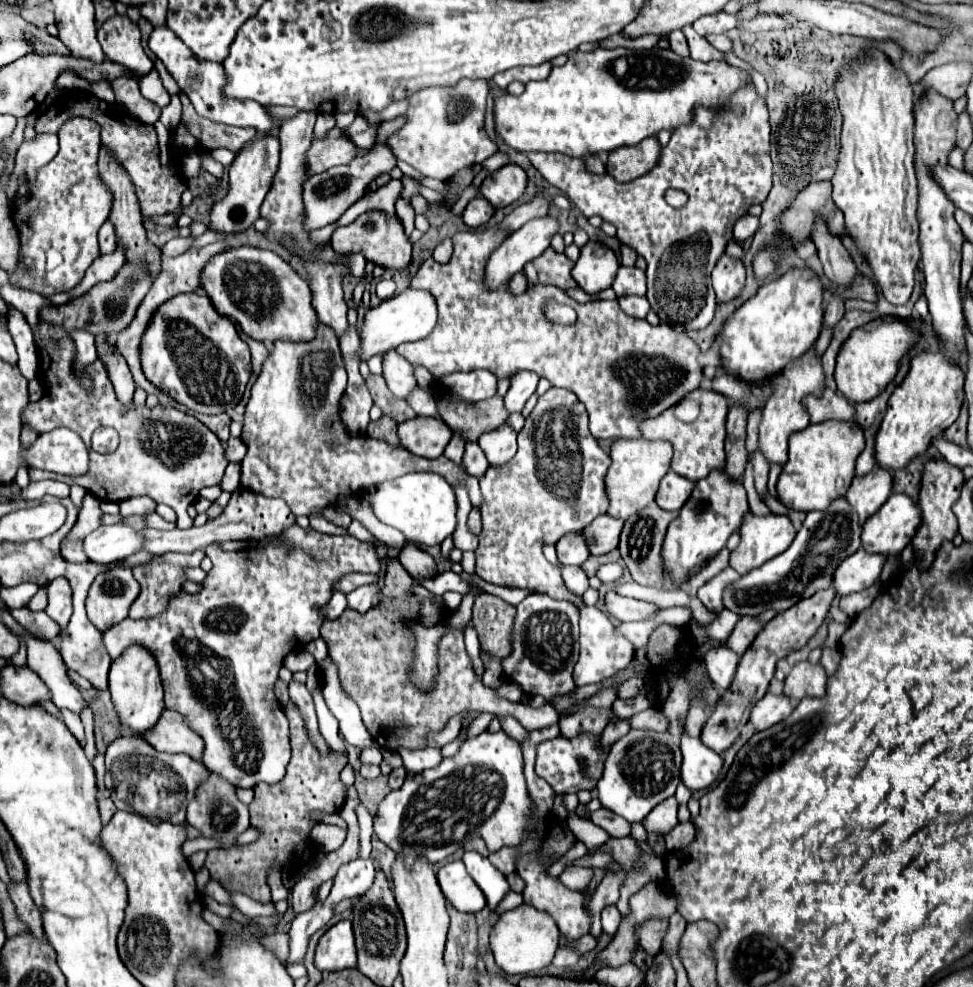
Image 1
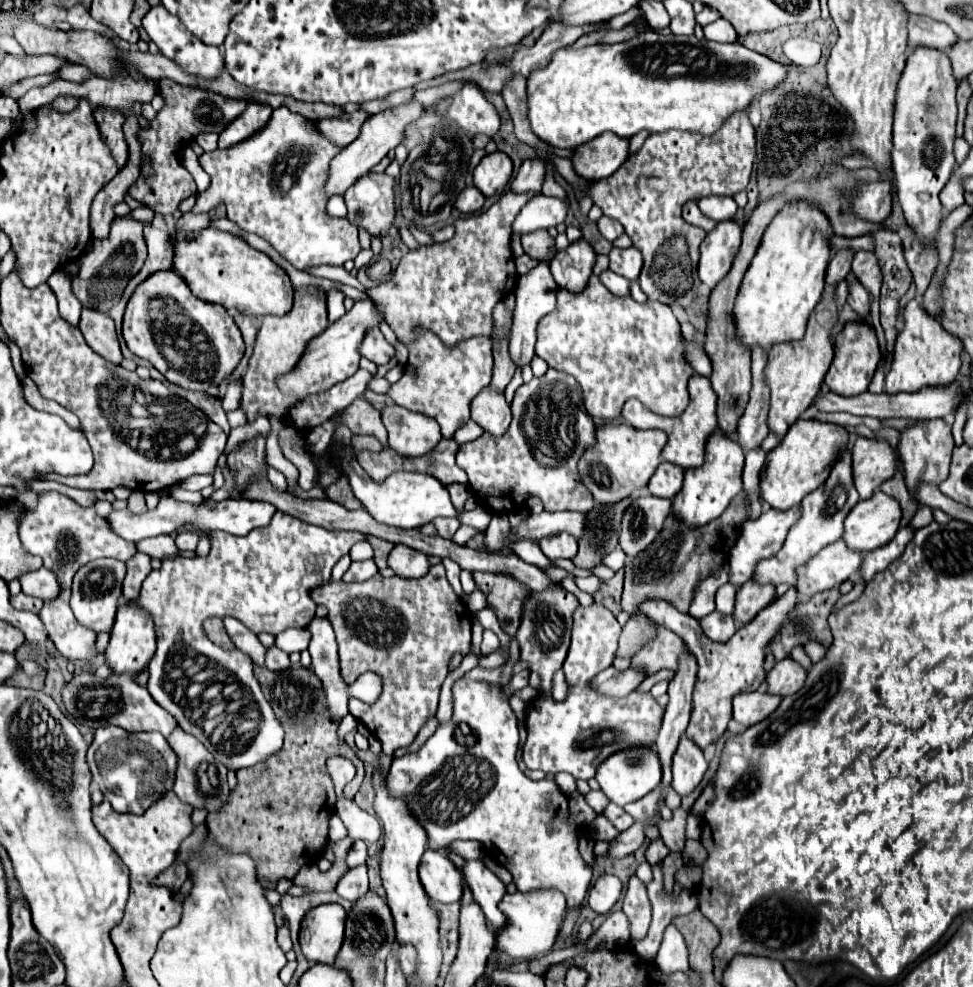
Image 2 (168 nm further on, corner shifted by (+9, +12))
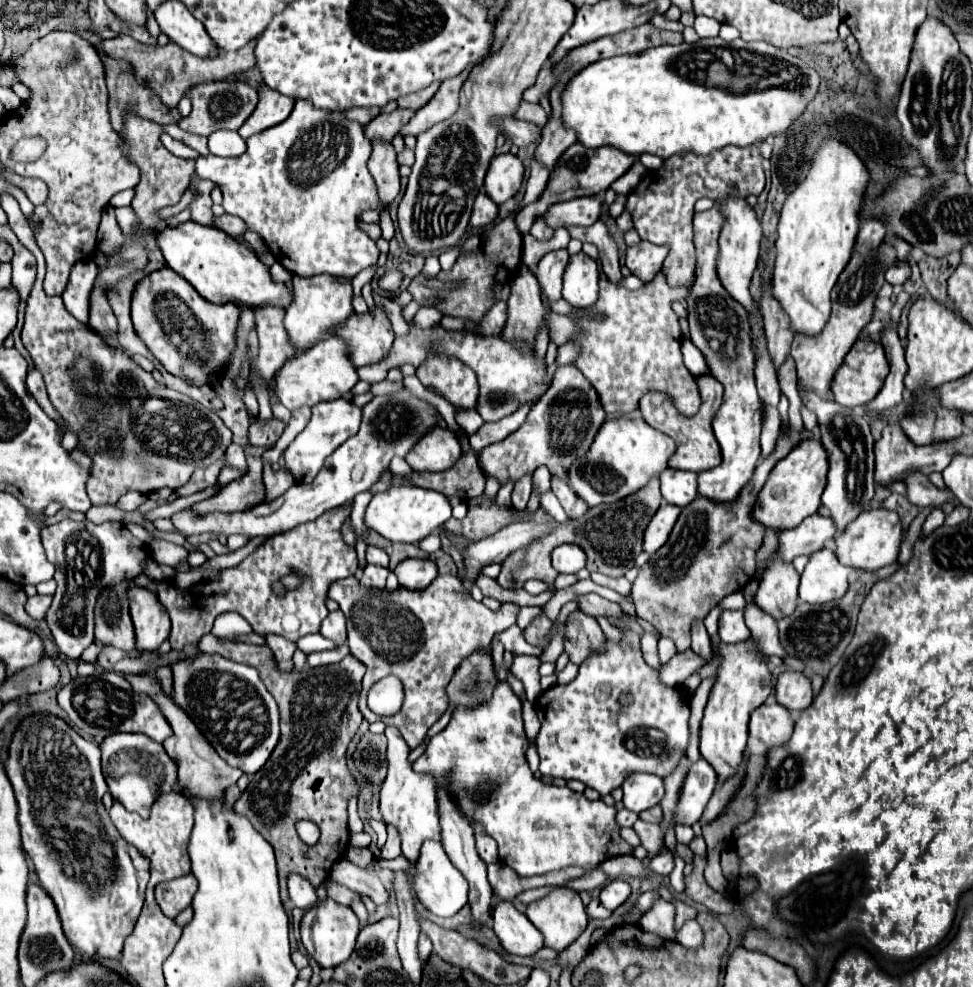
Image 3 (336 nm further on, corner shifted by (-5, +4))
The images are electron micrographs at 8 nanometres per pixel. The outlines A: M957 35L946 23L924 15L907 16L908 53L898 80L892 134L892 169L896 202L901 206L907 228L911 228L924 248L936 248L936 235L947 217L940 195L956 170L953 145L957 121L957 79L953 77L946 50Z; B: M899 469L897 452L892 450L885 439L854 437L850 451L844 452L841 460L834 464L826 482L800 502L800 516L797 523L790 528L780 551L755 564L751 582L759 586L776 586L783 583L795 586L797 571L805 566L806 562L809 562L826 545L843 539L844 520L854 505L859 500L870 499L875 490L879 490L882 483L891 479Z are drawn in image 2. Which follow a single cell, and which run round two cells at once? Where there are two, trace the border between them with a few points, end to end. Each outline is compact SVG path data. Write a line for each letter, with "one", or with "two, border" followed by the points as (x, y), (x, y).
A: two, border (910, 51), (917, 46), (925, 46), (944, 52)
B: two, border (850, 451), (850, 473), (854, 488), (860, 499)

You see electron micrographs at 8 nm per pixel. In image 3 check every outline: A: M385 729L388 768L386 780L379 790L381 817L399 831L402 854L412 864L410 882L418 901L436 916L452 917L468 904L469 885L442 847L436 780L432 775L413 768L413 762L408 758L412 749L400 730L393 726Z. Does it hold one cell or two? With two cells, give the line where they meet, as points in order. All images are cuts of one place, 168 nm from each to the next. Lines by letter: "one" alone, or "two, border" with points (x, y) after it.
A: two, border (440, 841), (427, 839), (421, 845), (417, 859), (412, 865)

